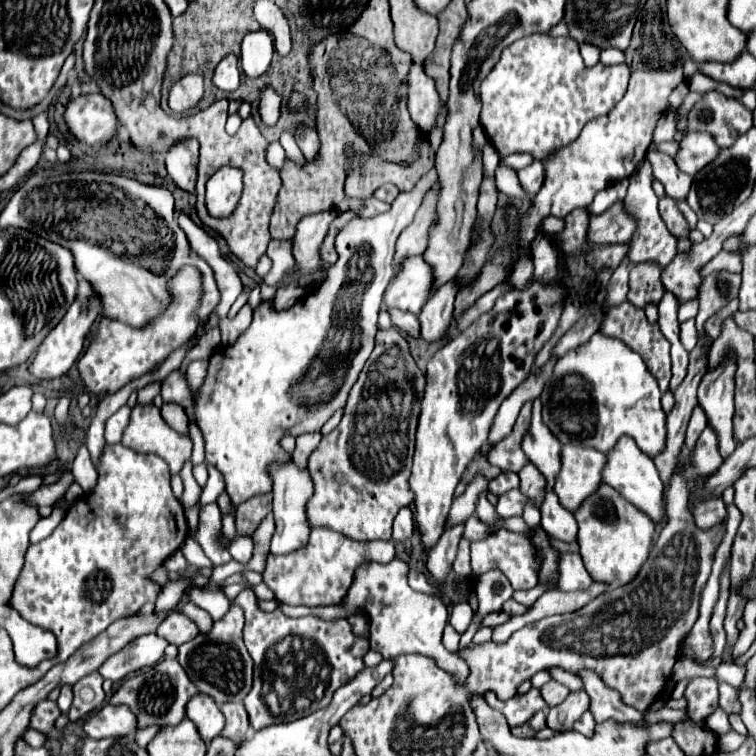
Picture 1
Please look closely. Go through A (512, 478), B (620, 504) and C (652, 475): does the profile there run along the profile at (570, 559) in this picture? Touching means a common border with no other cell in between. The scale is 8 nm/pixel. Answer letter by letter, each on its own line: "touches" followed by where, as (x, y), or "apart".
A: apart
B: touches (586, 567)
C: apart

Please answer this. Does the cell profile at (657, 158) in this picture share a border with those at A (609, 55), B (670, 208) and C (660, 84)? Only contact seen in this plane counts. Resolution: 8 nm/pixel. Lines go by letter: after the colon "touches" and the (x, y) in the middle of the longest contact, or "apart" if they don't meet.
A: apart
B: touches (672, 198)
C: touches (647, 149)

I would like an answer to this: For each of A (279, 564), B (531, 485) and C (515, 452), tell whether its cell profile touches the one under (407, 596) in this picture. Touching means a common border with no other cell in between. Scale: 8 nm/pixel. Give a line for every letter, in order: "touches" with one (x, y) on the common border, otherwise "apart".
A: touches (358, 566)
B: apart
C: apart

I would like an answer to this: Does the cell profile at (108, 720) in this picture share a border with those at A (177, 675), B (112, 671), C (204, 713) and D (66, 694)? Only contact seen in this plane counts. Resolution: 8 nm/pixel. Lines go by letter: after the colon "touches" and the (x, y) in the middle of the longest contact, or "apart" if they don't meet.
A: touches (128, 708)
B: apart
C: apart
D: apart

